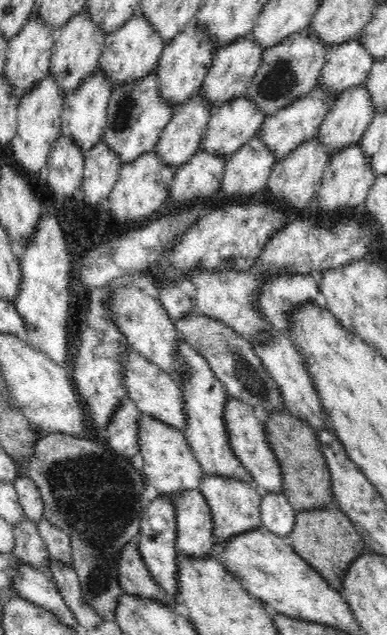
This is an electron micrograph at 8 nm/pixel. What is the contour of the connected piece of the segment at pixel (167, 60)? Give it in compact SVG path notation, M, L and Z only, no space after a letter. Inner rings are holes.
M194 17L184 28L184 32L177 34L172 40L165 42L161 59L157 67L157 79L159 82L160 96L171 106L178 107L190 100L198 90L201 90L205 76L212 67L216 54L215 44L211 36L199 28L197 17Z

